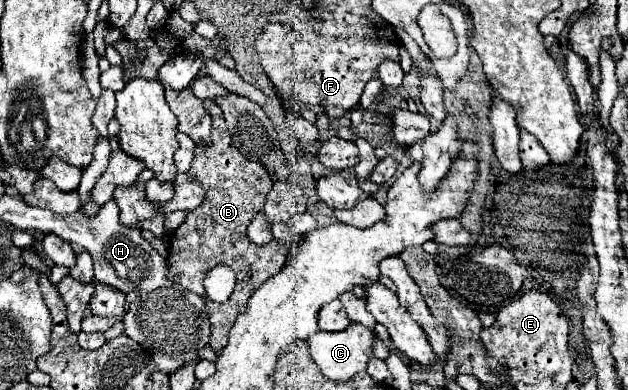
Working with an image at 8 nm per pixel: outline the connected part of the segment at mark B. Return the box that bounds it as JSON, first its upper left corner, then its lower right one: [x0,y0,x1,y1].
[166,101,300,353]

